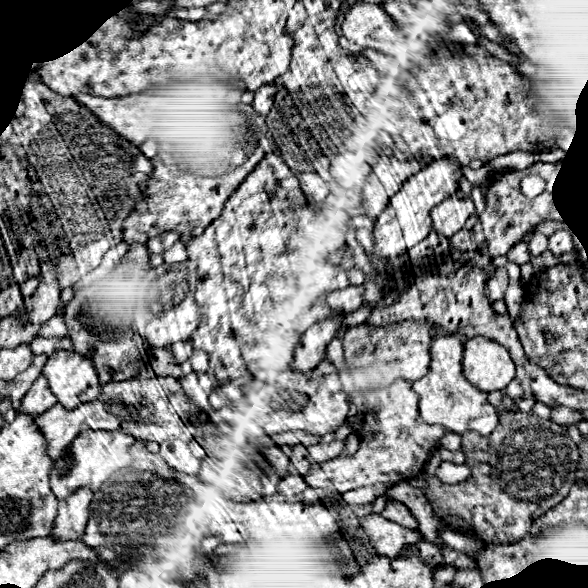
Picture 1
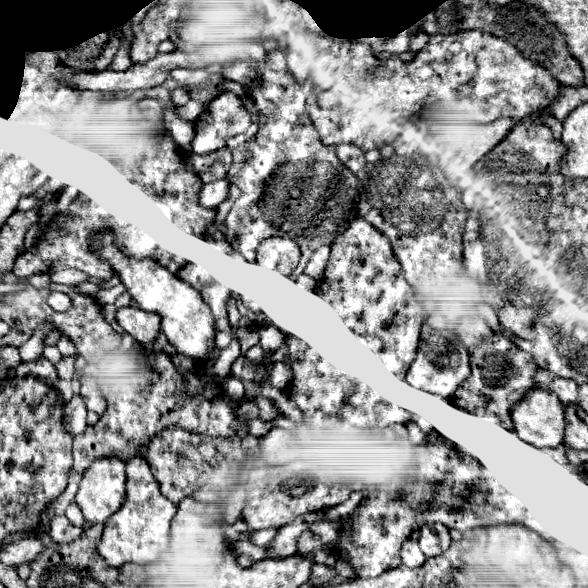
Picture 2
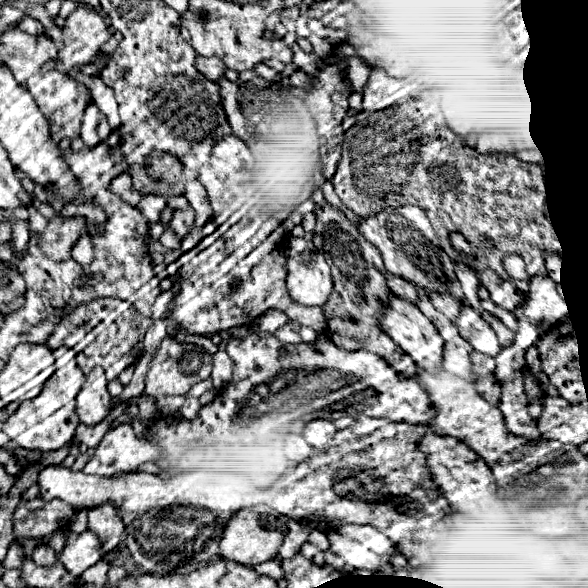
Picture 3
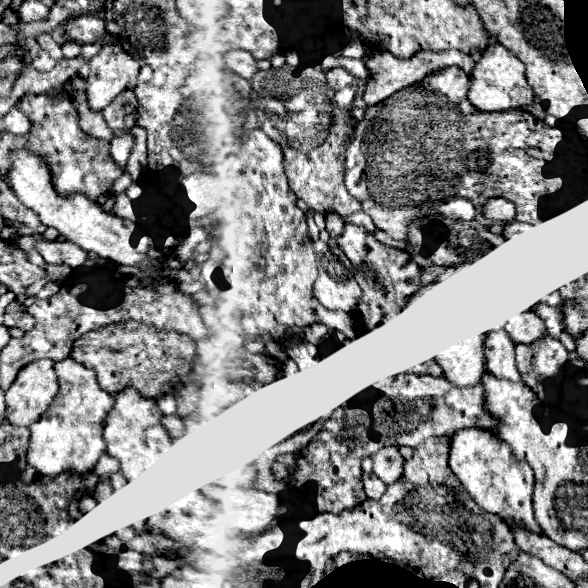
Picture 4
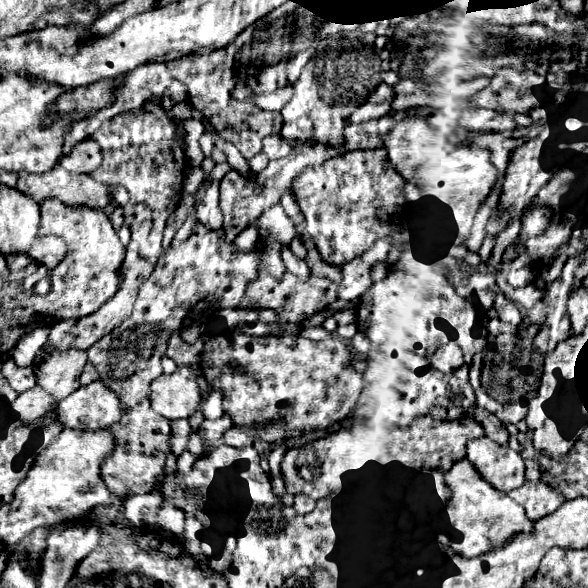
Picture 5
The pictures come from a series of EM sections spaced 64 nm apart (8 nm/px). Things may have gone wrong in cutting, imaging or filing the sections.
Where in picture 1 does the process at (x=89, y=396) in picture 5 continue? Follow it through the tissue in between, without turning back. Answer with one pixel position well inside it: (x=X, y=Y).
(x=72, y=378)

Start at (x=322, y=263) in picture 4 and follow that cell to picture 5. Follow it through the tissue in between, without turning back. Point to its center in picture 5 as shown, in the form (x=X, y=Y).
(x=172, y=395)

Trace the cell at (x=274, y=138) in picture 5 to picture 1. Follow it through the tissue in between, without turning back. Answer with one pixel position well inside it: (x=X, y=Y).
(x=264, y=97)

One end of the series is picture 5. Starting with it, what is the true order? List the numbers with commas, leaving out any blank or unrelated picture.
5, 3, 4, 2, 1

